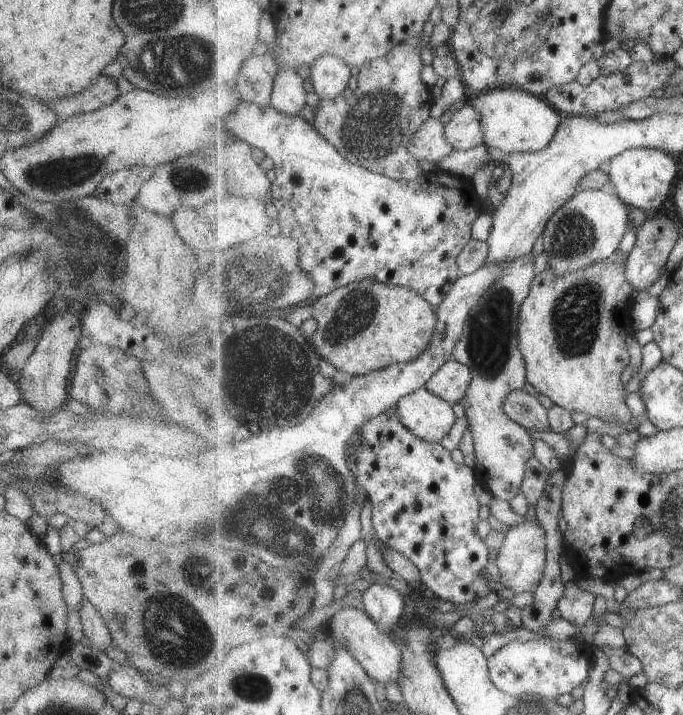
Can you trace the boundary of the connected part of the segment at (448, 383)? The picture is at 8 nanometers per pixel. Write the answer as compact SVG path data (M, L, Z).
M453 358L433 375L433 378L424 386L443 400L455 404L462 402L469 386L473 381L473 373L469 366L455 361Z

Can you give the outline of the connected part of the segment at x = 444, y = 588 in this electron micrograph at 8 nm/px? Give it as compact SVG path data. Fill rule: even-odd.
M396 406L361 426L354 436L359 438L359 442L351 454L353 462L348 465L360 489L372 504L371 522L381 542L411 558L421 574L421 583L442 601L449 600L455 605L462 605L471 604L485 596L490 599L494 594L485 568L489 564L491 550L487 542L475 532L481 521L479 498L475 492L475 484L480 481L475 467L454 462L451 451L440 442L432 443L415 436L409 427L405 428L401 424L401 415L397 414Z

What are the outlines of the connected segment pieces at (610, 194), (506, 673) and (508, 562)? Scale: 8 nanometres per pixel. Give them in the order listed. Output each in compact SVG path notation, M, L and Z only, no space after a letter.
M612 189L585 190L564 204L554 215L543 234L547 265L559 276L585 270L605 262L617 252L631 221L630 206Z
M580 637L567 641L529 638L525 642L515 640L488 658L488 668L497 688L513 697L533 694L538 698L555 699L575 690L585 678L591 678L592 646Z
M525 516L525 520L517 526L510 528L497 551L496 565L500 571L500 582L505 588L514 593L534 592L539 588L547 564L547 532L538 520L531 520Z

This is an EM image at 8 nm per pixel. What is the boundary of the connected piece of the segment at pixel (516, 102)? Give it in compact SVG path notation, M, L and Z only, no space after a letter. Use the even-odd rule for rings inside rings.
M501 87L487 90L473 98L472 105L482 114L484 142L488 148L513 152L537 152L553 140L564 115L545 96L521 88Z

